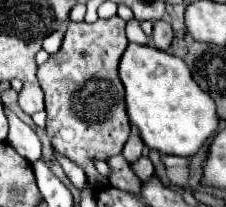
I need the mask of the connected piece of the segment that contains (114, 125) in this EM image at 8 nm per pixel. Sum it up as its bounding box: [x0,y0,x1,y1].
[37,16,131,190]

